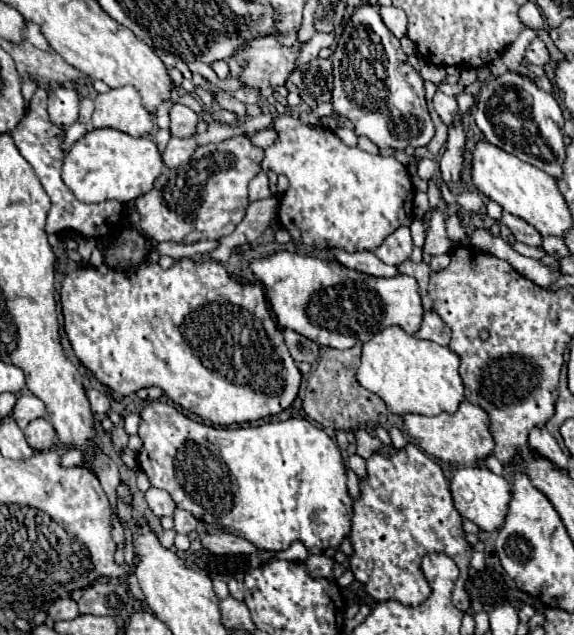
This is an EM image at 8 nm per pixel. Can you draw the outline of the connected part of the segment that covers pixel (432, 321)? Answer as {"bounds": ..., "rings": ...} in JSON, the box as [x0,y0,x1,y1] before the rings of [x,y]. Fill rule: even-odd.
{"bounds":[414,311,452,345],"rings":[[[426,311],[422,327],[418,329],[418,333],[414,337],[418,337],[418,339],[430,339],[430,341],[434,341],[438,345],[448,345],[450,343],[450,333],[452,331],[444,325],[444,321],[440,319],[438,313]]]}

